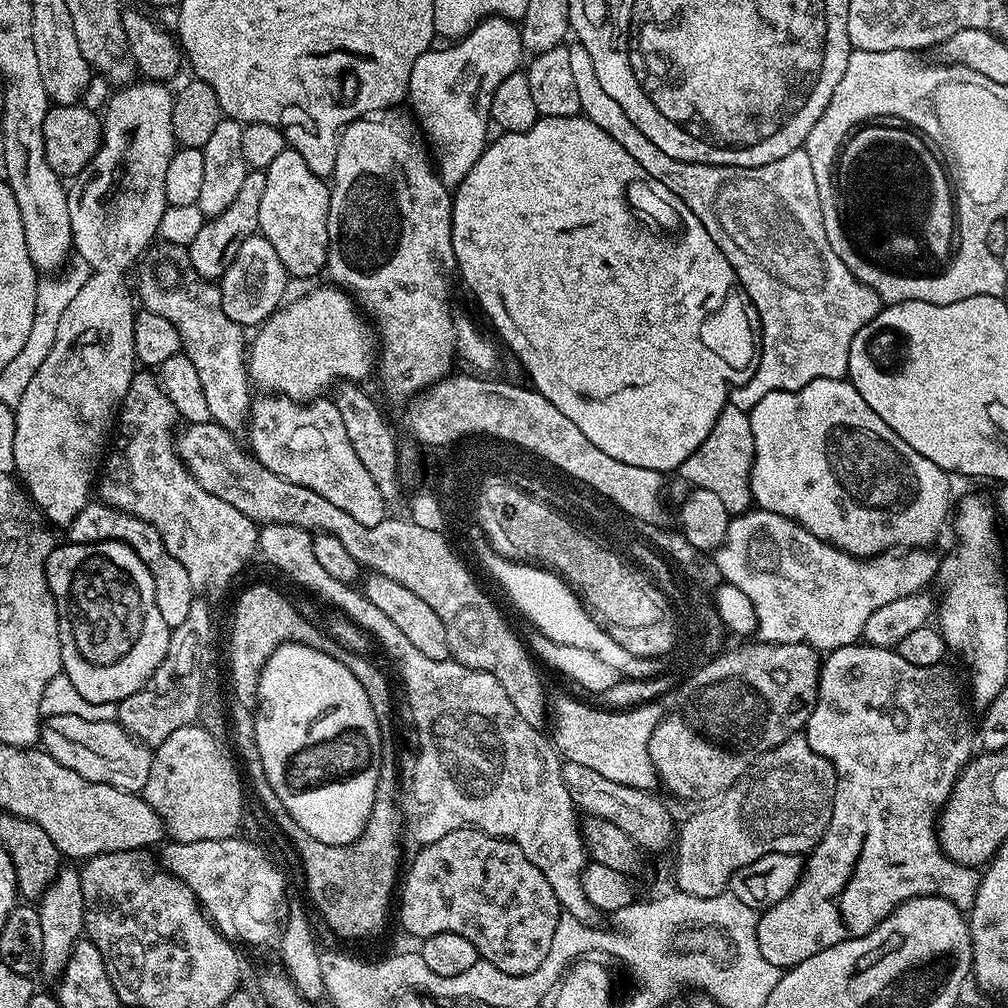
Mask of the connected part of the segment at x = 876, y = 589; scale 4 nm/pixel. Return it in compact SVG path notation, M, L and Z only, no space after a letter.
M749 510L729 519L726 538L716 549L714 559L723 583L738 586L754 604L755 635L763 643L808 644L817 650L831 650L857 643L863 637L866 618L870 618L874 610L886 606L886 602L898 602L898 598L924 592L940 571L941 557L932 551L925 546L881 552L871 558L851 556L782 514Z

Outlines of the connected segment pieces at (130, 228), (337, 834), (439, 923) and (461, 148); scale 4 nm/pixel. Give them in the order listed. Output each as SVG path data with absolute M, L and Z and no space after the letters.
M133 82L113 91L102 112L100 149L70 184L68 205L72 246L75 255L85 260L81 261L90 271L82 290L78 290L70 306L66 306L58 322L58 334L54 337L54 346L50 346L50 354L46 354L46 362L38 366L38 374L30 378L30 386L26 386L26 394L22 394L22 402L18 402L14 409L15 475L52 526L67 526L74 522L74 518L78 518L78 510L89 504L91 496L88 495L91 492L93 495L102 468L102 457L109 447L120 415L120 405L124 403L126 390L130 390L132 377L138 371L134 354L134 318L138 308L134 303L130 280L124 275L132 263L135 265L145 255L143 252L147 250L148 243L157 239L162 214L168 208L166 170L178 147L171 124L174 96L171 91L168 93L168 88L169 85L164 82Z
M291 642L280 644L274 650L274 654L270 654L270 658L260 675L260 685L256 691L254 705L254 723L260 764L264 768L270 786L274 786L274 794L278 794L278 798L282 798L282 806L286 806L290 818L294 818L294 822L298 822L298 826L302 826L302 830L306 830L306 834L310 834L310 838L318 838L318 842L349 844L357 840L370 818L370 810L374 806L374 794L380 773L381 731L374 718L370 698L366 698L366 690L362 686L362 682L358 682L358 678L354 678L354 674L350 674L350 670L346 666L342 666L342 662L330 658L330 654L322 654L305 644L293 644Z
M459 828L458 830L450 830L450 834L438 838L438 842L423 845L417 852L420 853L413 858L412 865L408 868L408 877L405 880L403 877L402 887L398 892L400 924L410 935L427 938L439 932L462 934L462 938L474 942L474 950L478 950L482 960L490 962L499 972L504 972L508 976L525 976L538 970L538 966L542 966L542 962L546 962L546 954L550 954L550 942L554 942L554 930L558 930L562 909L554 890L550 890L550 882L546 882L546 874L542 874L542 870L538 870L538 866L534 866L534 862L530 862L530 858L526 858L526 854L522 854L522 850L518 850L514 841L504 840L500 836L491 836L476 828Z
M502 15L489 16L487 20L477 24L467 36L447 46L449 48L437 47L435 50L423 52L418 62L414 62L414 70L410 70L410 86L406 100L407 103L412 103L411 115L424 133L437 176L448 189L455 190L464 181L466 174L474 170L474 162L482 158L494 90L498 90L498 85L521 67L520 56L525 55L525 50L520 41L519 27Z

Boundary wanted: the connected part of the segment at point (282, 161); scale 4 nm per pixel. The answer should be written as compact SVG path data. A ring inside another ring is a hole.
M285 146L282 154L270 162L270 166L263 169L266 174L266 190L262 194L262 203L258 210L259 235L264 236L274 246L278 258L282 258L282 266L289 277L316 276L325 271L328 263L328 207L330 206L330 188L321 177L306 166L302 154Z

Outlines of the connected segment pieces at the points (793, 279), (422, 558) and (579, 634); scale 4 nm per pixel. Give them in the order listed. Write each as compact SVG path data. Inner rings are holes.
M579 42L573 43L570 47L570 67L574 73L574 87L578 89L578 102L583 116L590 122L594 122L594 126L602 126L602 130L606 130L606 134L610 134L610 138L614 138L614 142L618 142L618 146L622 146L622 150L626 150L626 154L630 154L630 158L634 158L634 162L638 162L638 166L642 166L642 170L646 170L646 174L650 174L650 178L658 178L658 182L662 182L662 186L666 186L666 190L678 194L678 198L682 198L682 202L686 202L686 206L690 206L690 210L694 210L694 214L698 214L698 222L702 222L702 226L706 226L706 234L710 234L710 238L714 238L714 242L722 250L722 254L726 254L732 271L736 274L736 283L744 289L745 297L758 317L758 324L762 329L762 351L756 361L756 372L745 384L732 389L730 402L734 406L738 406L738 410L751 413L752 408L758 406L758 402L762 402L762 398L766 398L766 394L771 392L796 392L802 386L822 378L845 379L850 362L850 342L854 342L854 334L858 334L858 330L867 328L868 323L880 313L882 301L880 295L872 287L862 283L846 266L834 241L826 238L826 222L822 222L822 202L818 198L818 182L814 182L814 170L810 167L810 154L803 148L799 148L794 150L794 154L786 154L786 158L778 158L778 162L770 162L766 166L757 168L678 162L678 158L670 158L670 154L662 154L662 150L658 150L658 146L654 146L654 142L650 142L650 138L646 138L646 134L642 134L642 130L638 130L638 126L634 126L634 122L630 122L630 118L626 118L622 106L618 106L618 102L614 102L614 98L610 98L610 94L606 94L606 90L602 90L602 86L598 82L598 74L594 74L594 62L590 62L590 54L586 54L586 50Z
M214 423L206 424L188 424L185 427L185 432L175 437L174 443L176 446L176 453L180 456L180 461L188 467L188 472L196 479L198 486L202 486L202 490L206 490L210 494L214 494L218 498L222 498L222 502L230 502L230 506L234 506L234 510L238 510L242 514L246 514L246 518L256 521L259 525L265 524L285 524L286 526L298 526L305 528L310 533L319 534L325 532L334 538L338 538L338 542L342 542L342 546L346 546L346 550L350 550L350 558L354 558L359 562L361 569L367 570L369 573L385 576L394 582L398 582L398 586L406 586L406 590L414 590L414 594L418 594L418 598L422 598L422 602L426 602L426 606L430 606L430 610L434 610L434 614L438 614L438 618L442 618L442 626L446 626L446 638L450 642L450 650L452 651L451 659L456 660L459 664L465 664L467 668L473 668L479 672L486 674L494 674L494 678L498 678L498 686L502 686L502 690L506 690L506 698L510 698L510 702L514 702L514 710L518 710L518 714L522 714L522 718L526 718L526 722L540 726L543 725L543 720L546 720L546 700L544 704L544 686L540 682L540 676L536 673L537 665L534 663L533 657L530 655L529 649L526 647L525 641L520 640L512 633L510 625L504 621L502 613L496 609L496 604L487 596L486 593L480 589L480 584L474 577L468 573L468 568L462 561L456 557L454 549L448 545L449 537L443 532L435 532L434 530L426 530L425 527L418 526L410 518L404 520L392 520L392 518L385 518L382 522L378 522L378 526L362 526L362 522L357 522L351 514L346 514L346 510L342 510L338 506L334 506L334 502L329 502L327 498L322 498L322 494L317 494L315 490L310 490L310 486L298 486L298 482L290 482L286 478L282 478L278 474L274 474L274 470L266 470L266 466L262 466L262 462L258 462L256 457L252 455L251 451L245 450L242 447L233 433L227 432L222 426Z
M480 536L469 539L476 558L481 566L488 570L497 584L506 592L517 610L533 624L532 626L554 642L562 642L566 646L578 646L578 650L590 650L600 661L608 663L619 670L621 677L636 679L636 668L632 662L640 662L635 654L629 654L623 646L618 646L614 638L603 626L598 624L582 605L579 596L559 576L544 568L528 564L519 564L498 555L490 548L490 544Z

